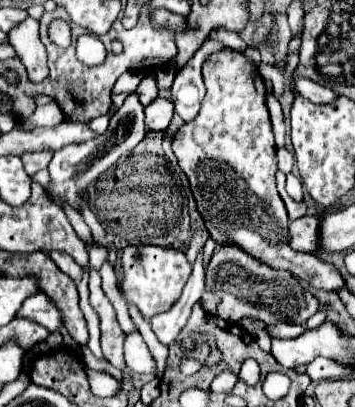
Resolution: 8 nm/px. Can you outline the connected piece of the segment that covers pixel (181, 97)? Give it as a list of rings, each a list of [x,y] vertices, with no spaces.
[[[205,40],[203,46],[193,54],[193,58],[177,70],[177,76],[173,80],[173,100],[177,114],[183,118],[183,122],[191,122],[197,116],[197,110],[201,108],[205,96],[201,66],[205,64],[205,58],[223,48],[225,44],[219,40]]]

